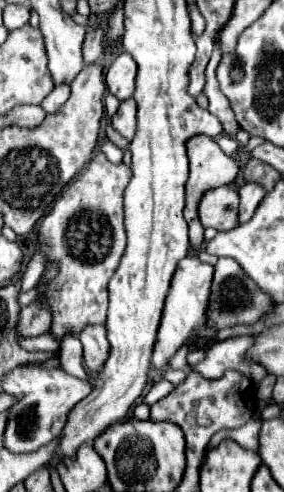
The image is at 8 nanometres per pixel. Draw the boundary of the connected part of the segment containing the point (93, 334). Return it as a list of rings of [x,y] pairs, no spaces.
[[[85,326],[79,334],[79,340],[83,344],[83,362],[87,370],[101,372],[103,364],[109,358],[109,342],[105,326]]]

